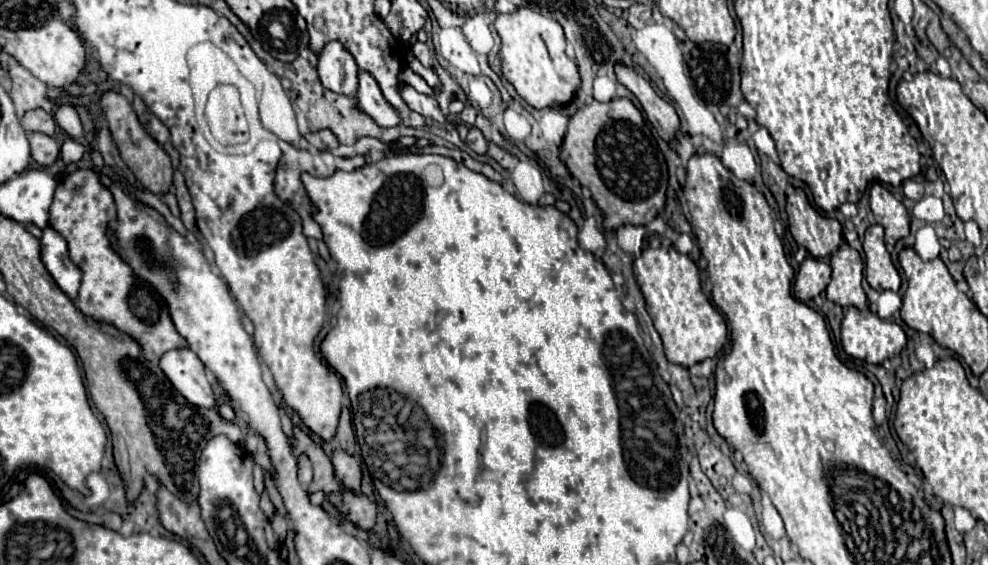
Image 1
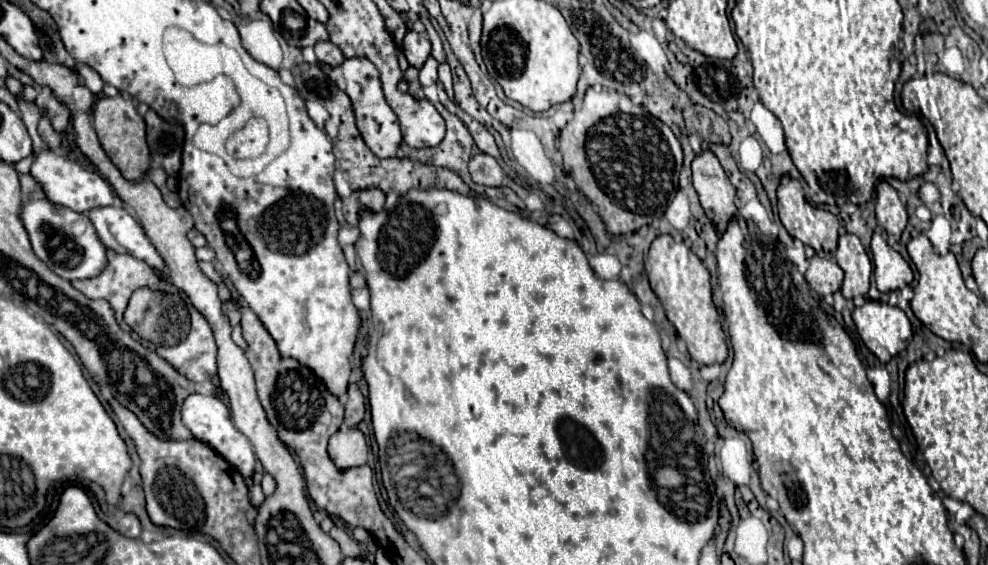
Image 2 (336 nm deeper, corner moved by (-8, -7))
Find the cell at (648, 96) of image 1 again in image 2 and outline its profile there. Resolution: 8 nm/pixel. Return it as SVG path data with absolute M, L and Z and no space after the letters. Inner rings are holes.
M706 148L692 160L692 180L706 216L718 226L720 232L724 232L728 218L736 212L734 186L712 150Z

